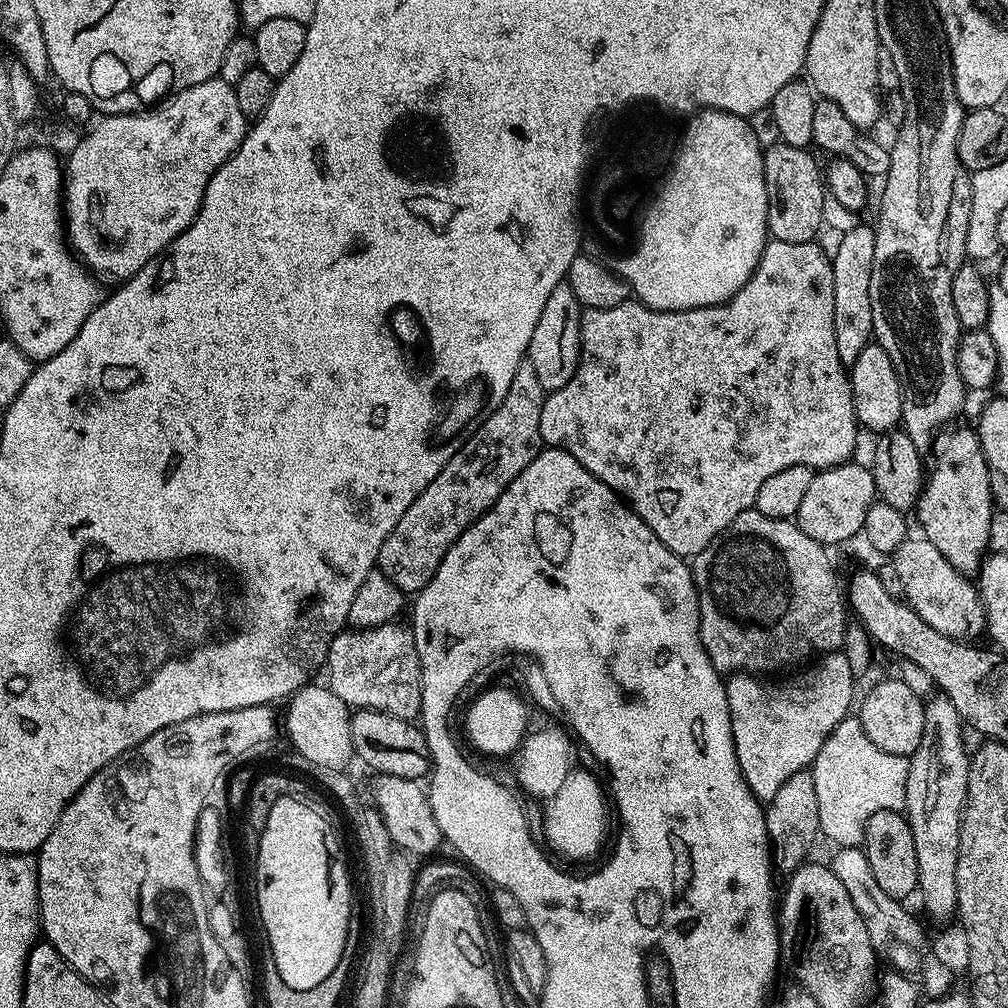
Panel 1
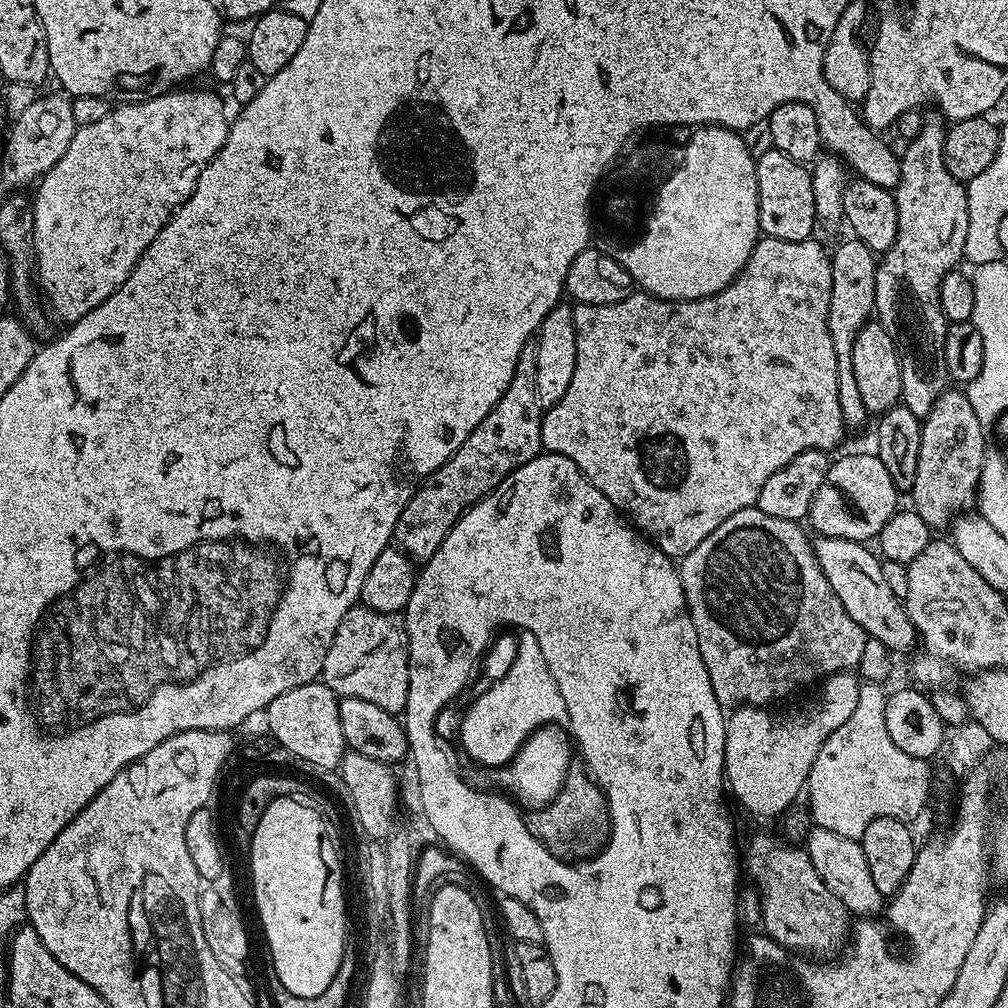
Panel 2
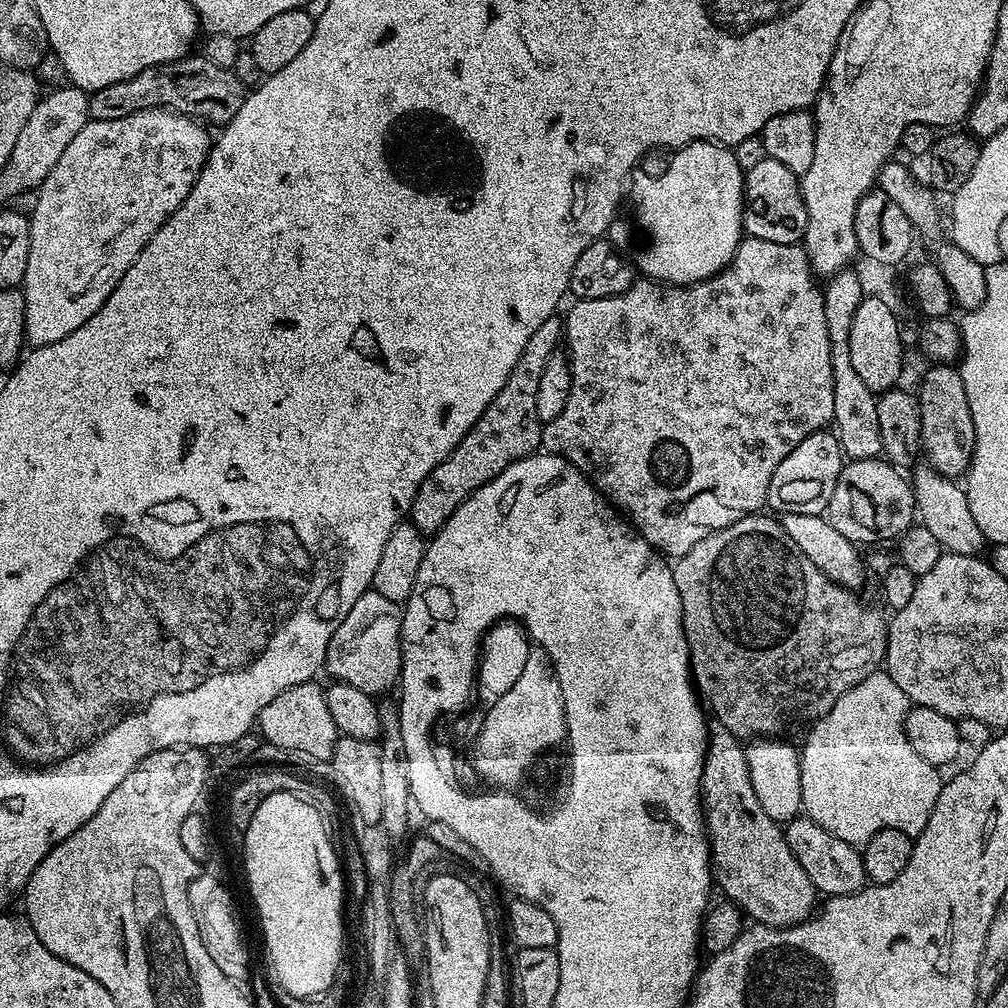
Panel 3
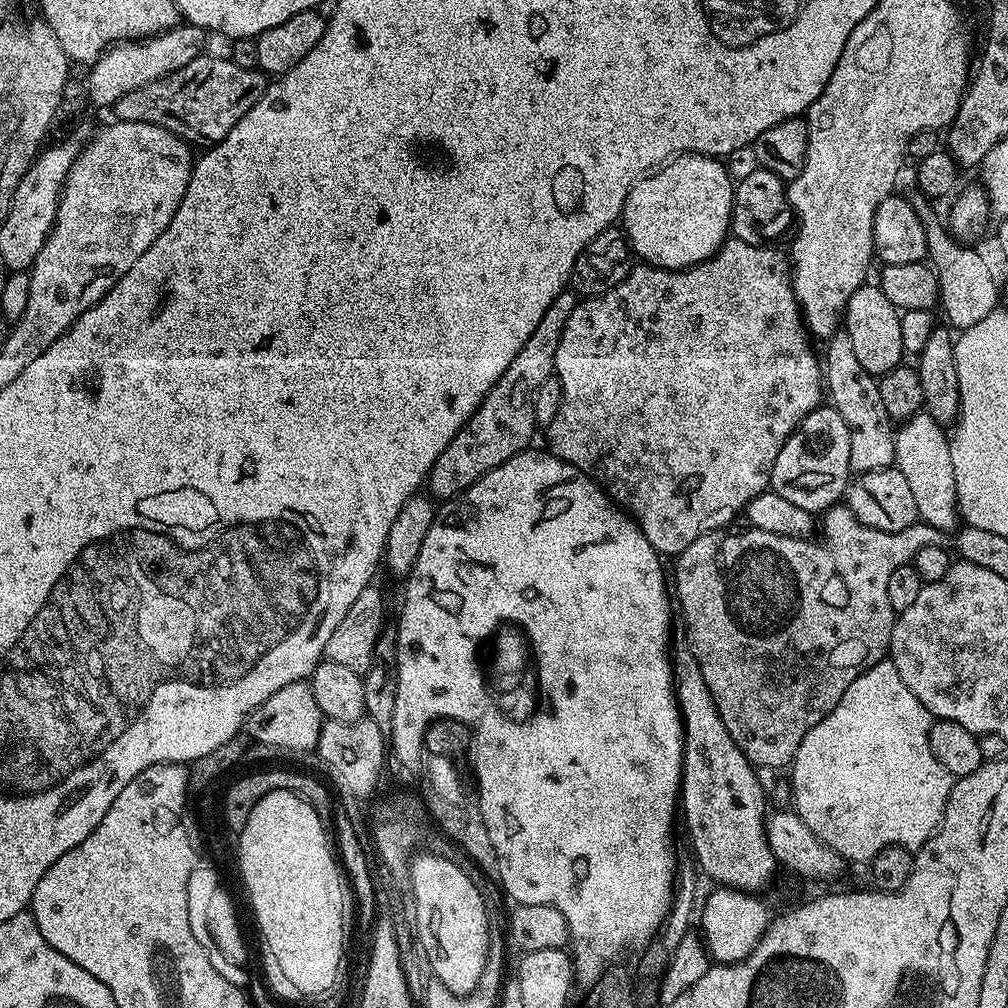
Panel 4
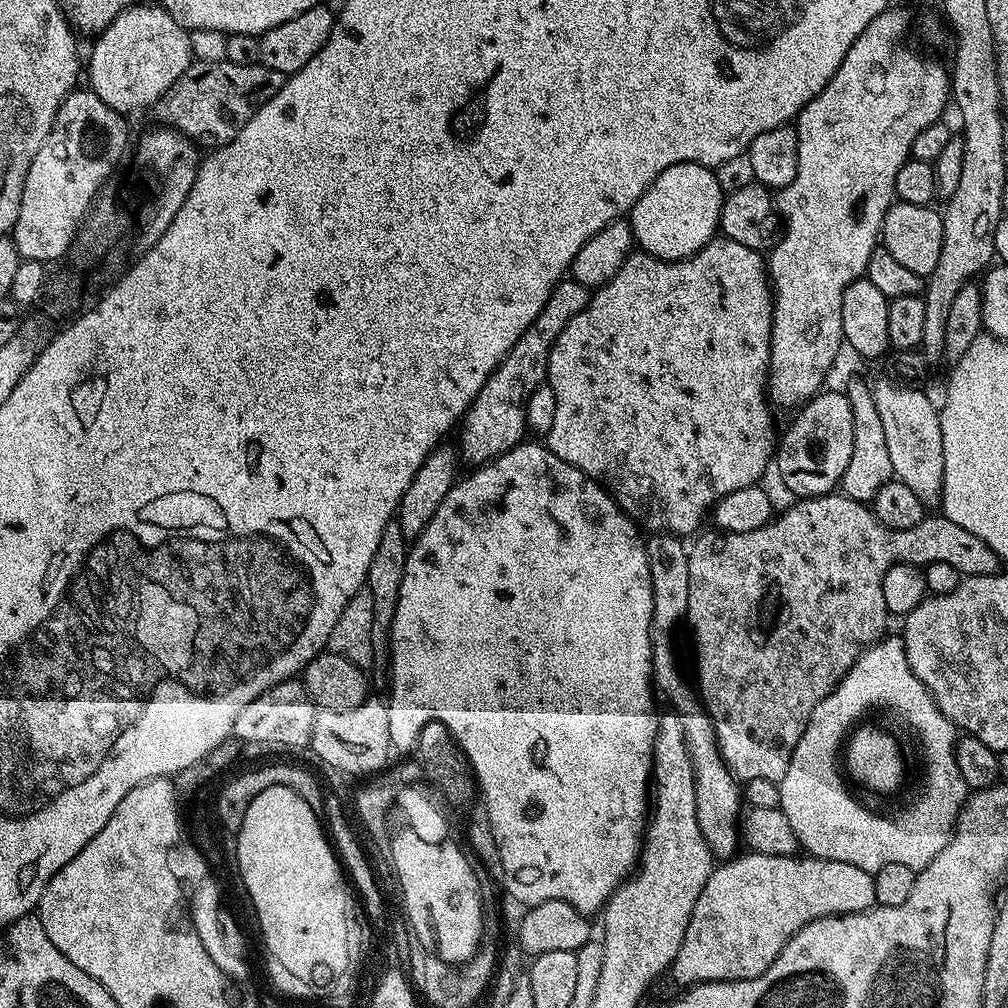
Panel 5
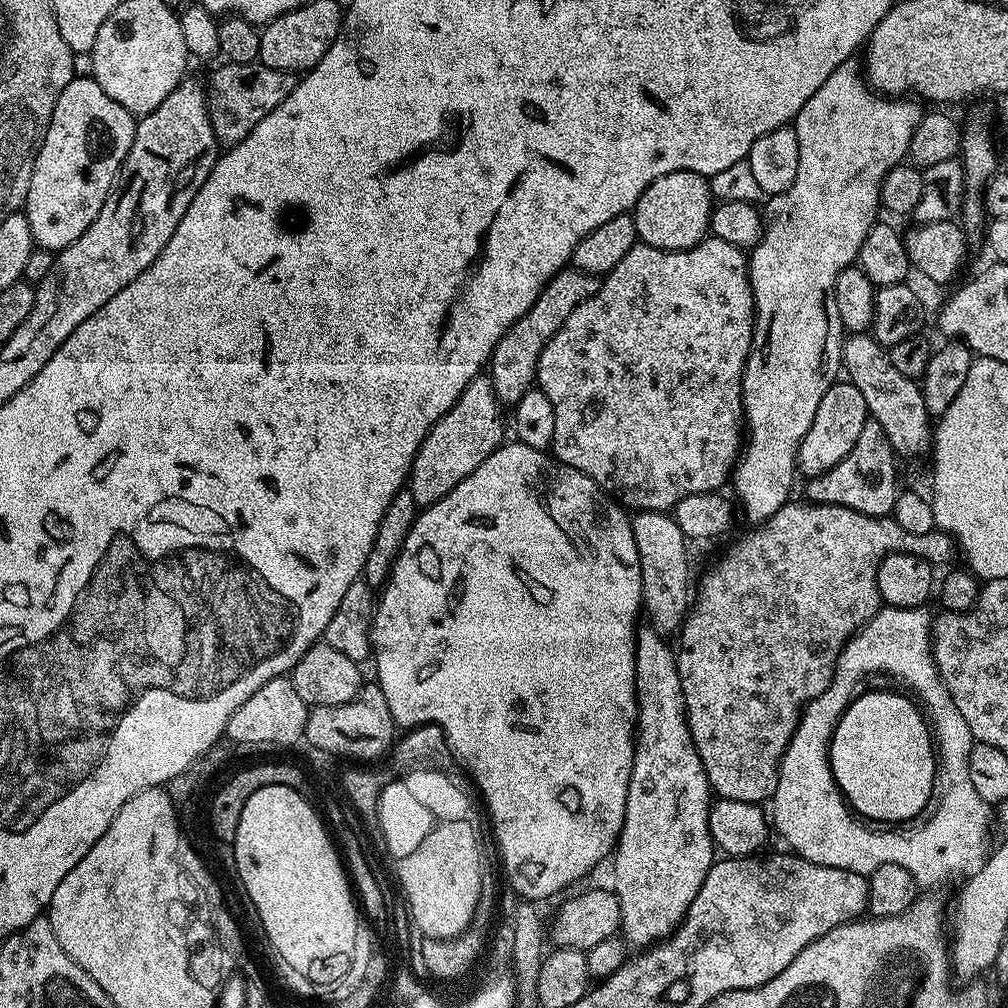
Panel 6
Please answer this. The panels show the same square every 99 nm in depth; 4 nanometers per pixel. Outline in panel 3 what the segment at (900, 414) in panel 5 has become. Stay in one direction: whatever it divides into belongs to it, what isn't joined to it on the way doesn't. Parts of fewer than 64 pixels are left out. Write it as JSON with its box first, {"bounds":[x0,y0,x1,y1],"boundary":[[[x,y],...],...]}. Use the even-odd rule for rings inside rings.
{"bounds":[910,466,986,556],"boundary":[[[931,466],[923,467],[917,467],[910,476],[912,491],[916,493],[919,523],[926,530],[930,530],[934,538],[938,538],[944,552],[960,552],[963,556],[980,556],[983,548],[986,547],[986,541],[982,530],[978,530],[978,522],[974,522],[974,514],[970,514],[967,491],[961,485],[959,488],[956,485],[959,483],[953,477],[943,476]]]}

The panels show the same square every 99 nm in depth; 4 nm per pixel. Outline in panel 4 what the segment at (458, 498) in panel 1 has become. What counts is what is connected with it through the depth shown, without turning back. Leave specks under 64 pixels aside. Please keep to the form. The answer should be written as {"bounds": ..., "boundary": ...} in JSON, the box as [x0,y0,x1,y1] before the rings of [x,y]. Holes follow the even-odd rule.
{"bounds":[426,290,577,502],"boundary":[[[572,290],[560,292],[558,298],[550,302],[550,310],[542,314],[534,334],[526,338],[526,346],[522,346],[522,350],[518,350],[518,355],[514,357],[514,362],[506,366],[506,374],[498,378],[498,382],[486,394],[476,413],[462,426],[462,430],[458,430],[450,446],[446,446],[442,454],[438,454],[426,477],[426,488],[429,488],[427,491],[437,501],[447,502],[455,498],[459,492],[465,492],[474,482],[478,482],[478,478],[490,474],[490,470],[502,466],[502,462],[514,458],[531,445],[528,443],[538,431],[532,399],[542,382],[553,379],[558,342],[562,338],[562,330],[566,330],[566,322],[570,322],[570,314],[574,314],[577,303],[577,293]]]}

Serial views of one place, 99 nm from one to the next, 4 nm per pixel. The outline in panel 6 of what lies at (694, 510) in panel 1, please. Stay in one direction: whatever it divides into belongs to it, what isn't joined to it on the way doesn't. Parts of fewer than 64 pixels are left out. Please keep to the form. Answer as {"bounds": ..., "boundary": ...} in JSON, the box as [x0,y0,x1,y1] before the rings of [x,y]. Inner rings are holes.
{"bounds":[536,235,756,513],"boundary":[[[709,235],[693,248],[671,252],[655,248],[649,244],[637,242],[610,270],[600,282],[598,294],[594,298],[586,298],[562,322],[558,334],[546,342],[542,350],[542,358],[538,358],[536,384],[550,398],[550,406],[554,406],[554,442],[550,449],[561,464],[570,466],[586,478],[590,478],[613,500],[625,509],[641,512],[671,513],[676,503],[690,494],[715,492],[729,483],[736,467],[736,461],[742,452],[742,429],[744,423],[744,399],[742,398],[742,378],[748,355],[752,349],[752,327],[756,324],[756,307],[752,283],[748,277],[748,261],[745,249],[730,246],[730,242],[722,242],[717,236]]]}

